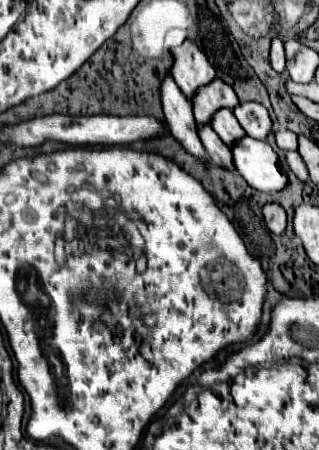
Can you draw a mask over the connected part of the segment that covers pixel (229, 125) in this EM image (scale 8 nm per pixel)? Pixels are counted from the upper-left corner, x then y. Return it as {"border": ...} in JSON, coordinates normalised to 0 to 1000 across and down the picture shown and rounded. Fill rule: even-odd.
{"border":[[[680,247],[674,251],[674,296],[715,324],[730,322],[743,309],[755,309],[755,300],[768,300],[768,291],[755,287],[755,278],[743,273],[743,264],[724,247]]]}

